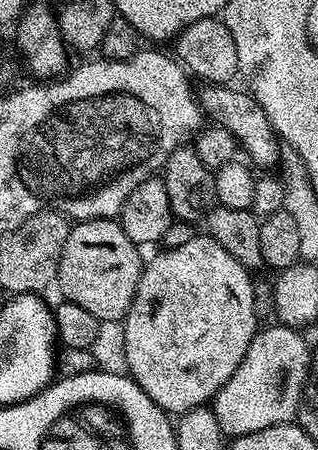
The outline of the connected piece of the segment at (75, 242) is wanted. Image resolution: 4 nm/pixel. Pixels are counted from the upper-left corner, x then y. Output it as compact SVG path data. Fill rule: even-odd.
M91 219L78 221L70 228L67 243L57 268L56 284L61 285L60 296L71 303L79 303L90 315L103 323L124 322L127 311L135 299L143 268L142 250L113 219Z

